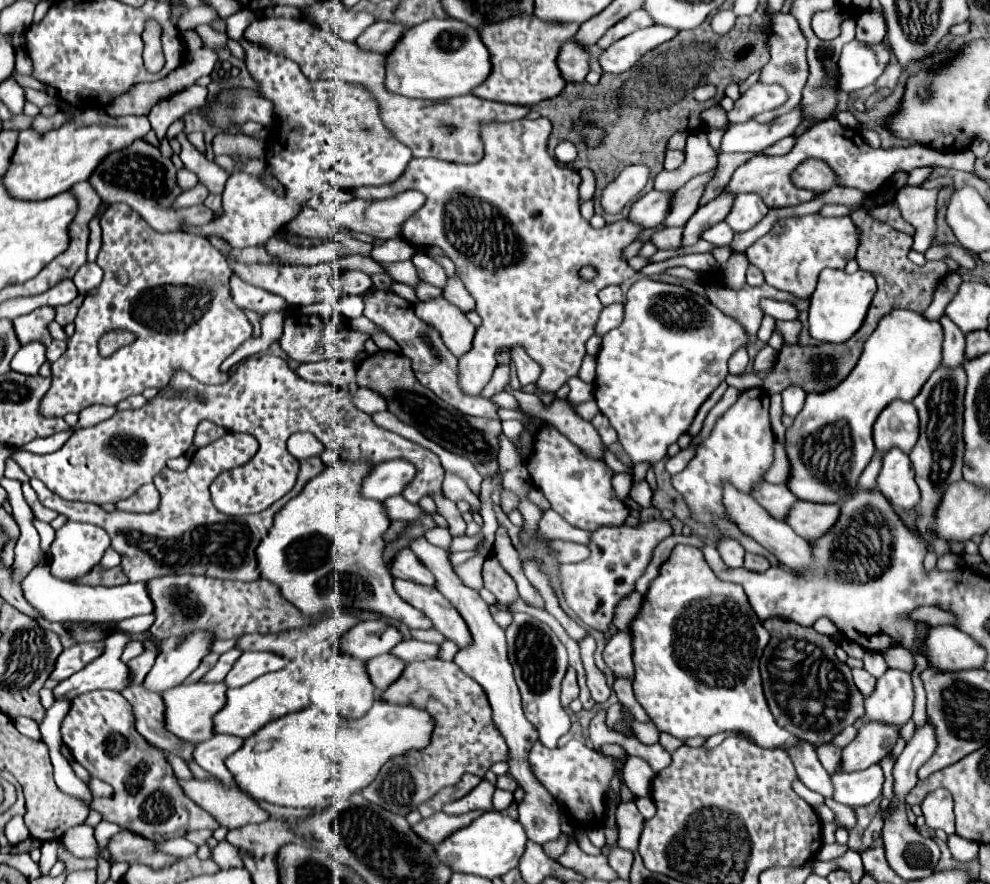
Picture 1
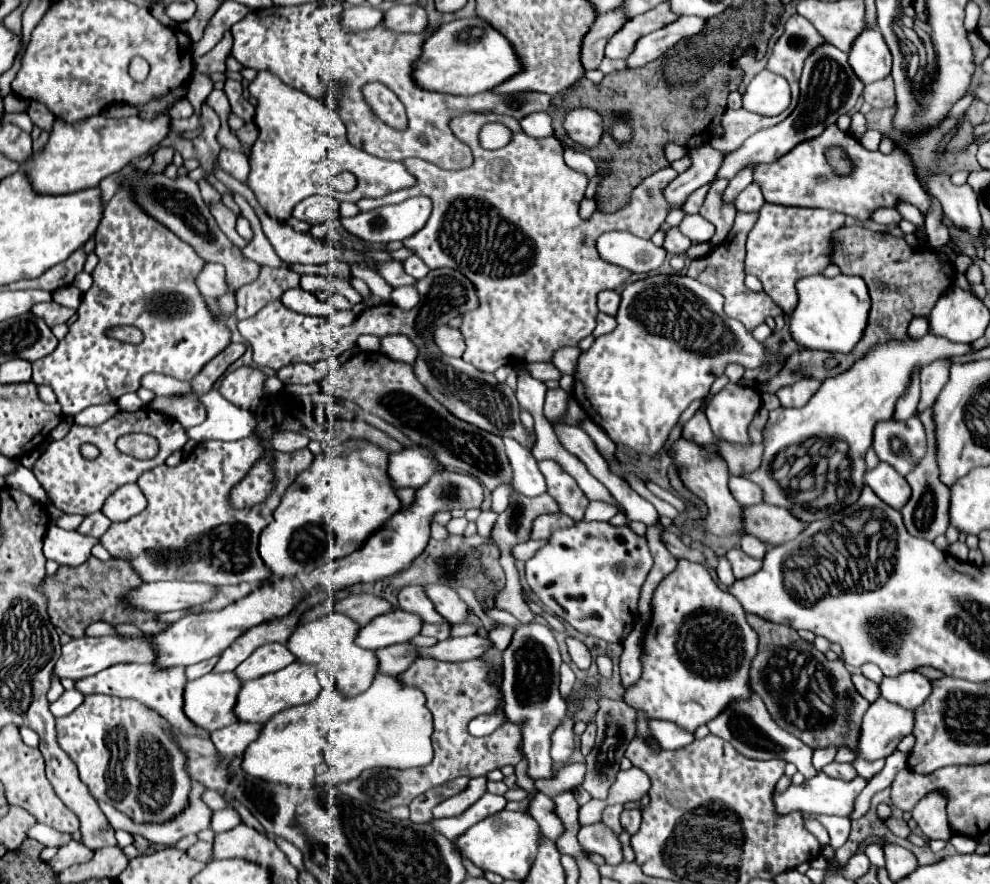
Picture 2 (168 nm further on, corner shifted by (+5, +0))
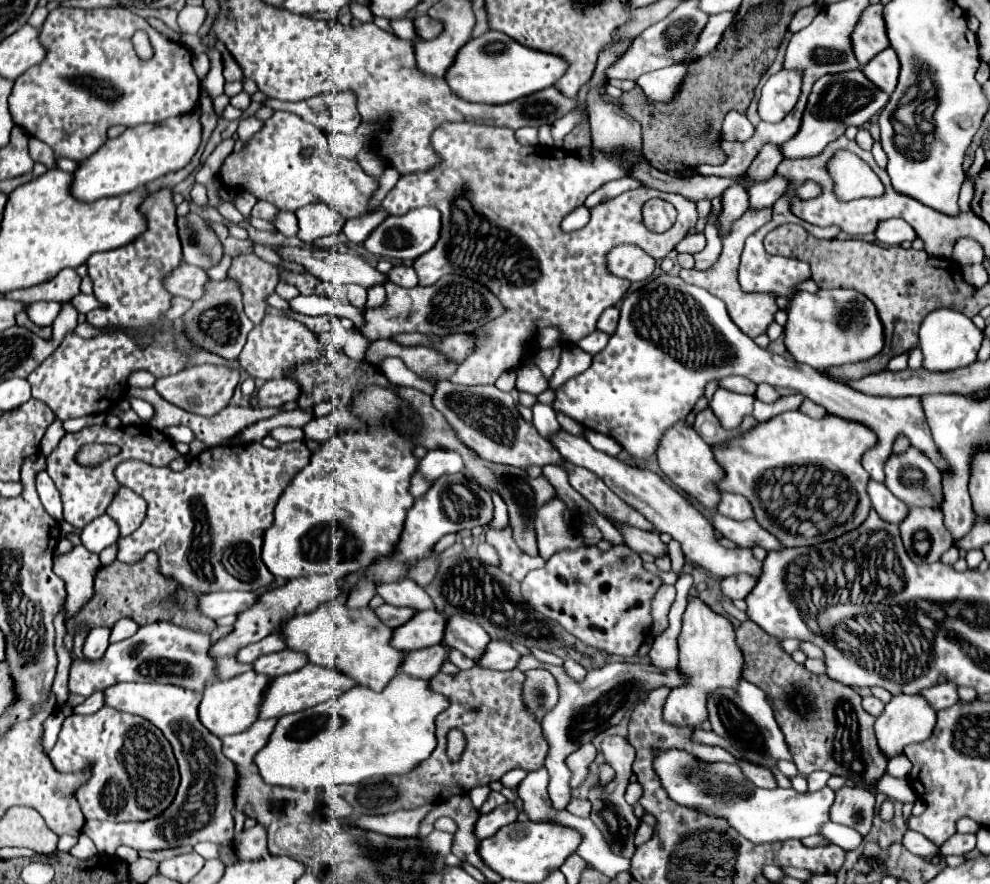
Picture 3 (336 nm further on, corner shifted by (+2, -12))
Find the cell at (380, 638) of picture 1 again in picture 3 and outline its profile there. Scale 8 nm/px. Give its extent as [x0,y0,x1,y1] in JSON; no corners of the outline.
[392,609,448,651]

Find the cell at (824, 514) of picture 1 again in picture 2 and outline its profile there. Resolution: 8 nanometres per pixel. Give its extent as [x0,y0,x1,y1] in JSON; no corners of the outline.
[745,505,807,545]

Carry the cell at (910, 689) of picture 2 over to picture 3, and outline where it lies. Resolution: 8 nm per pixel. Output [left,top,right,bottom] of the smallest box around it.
[922,681,958,711]

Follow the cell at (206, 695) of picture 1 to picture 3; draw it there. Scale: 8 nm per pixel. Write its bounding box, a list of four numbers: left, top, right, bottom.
[200,671,272,739]

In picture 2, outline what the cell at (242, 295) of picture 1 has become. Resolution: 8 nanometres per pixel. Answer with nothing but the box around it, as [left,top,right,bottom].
[195,263,229,299]

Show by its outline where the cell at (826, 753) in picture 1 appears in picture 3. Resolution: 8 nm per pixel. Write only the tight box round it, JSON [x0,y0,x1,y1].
[830,787,874,837]

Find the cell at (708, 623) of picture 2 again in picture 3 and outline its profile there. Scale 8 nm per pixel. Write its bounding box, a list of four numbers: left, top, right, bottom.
[664,597,742,727]

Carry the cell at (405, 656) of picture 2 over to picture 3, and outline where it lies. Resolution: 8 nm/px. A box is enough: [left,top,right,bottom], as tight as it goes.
[402,643,448,679]

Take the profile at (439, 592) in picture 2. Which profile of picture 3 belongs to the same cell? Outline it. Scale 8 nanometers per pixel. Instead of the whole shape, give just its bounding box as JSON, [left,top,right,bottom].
[444,617,490,663]

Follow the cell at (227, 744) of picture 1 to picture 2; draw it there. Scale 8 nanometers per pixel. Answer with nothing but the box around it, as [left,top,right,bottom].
[211,721,261,765]

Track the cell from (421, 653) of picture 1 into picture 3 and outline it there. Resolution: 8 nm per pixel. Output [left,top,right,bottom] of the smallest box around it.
[478,641,520,671]

